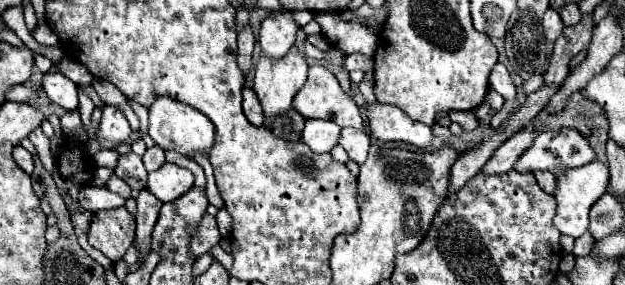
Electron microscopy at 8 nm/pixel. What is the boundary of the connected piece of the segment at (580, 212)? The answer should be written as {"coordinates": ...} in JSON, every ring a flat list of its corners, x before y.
{"coordinates":[[591,161,591,163,579,167,575,171,567,171,567,175,563,175,563,179,557,177,557,183,559,183,557,193,555,193,557,215,555,215,553,223,563,235,577,239,589,229,589,209,591,209,591,205,607,193,609,165,601,163,601,161]]}

